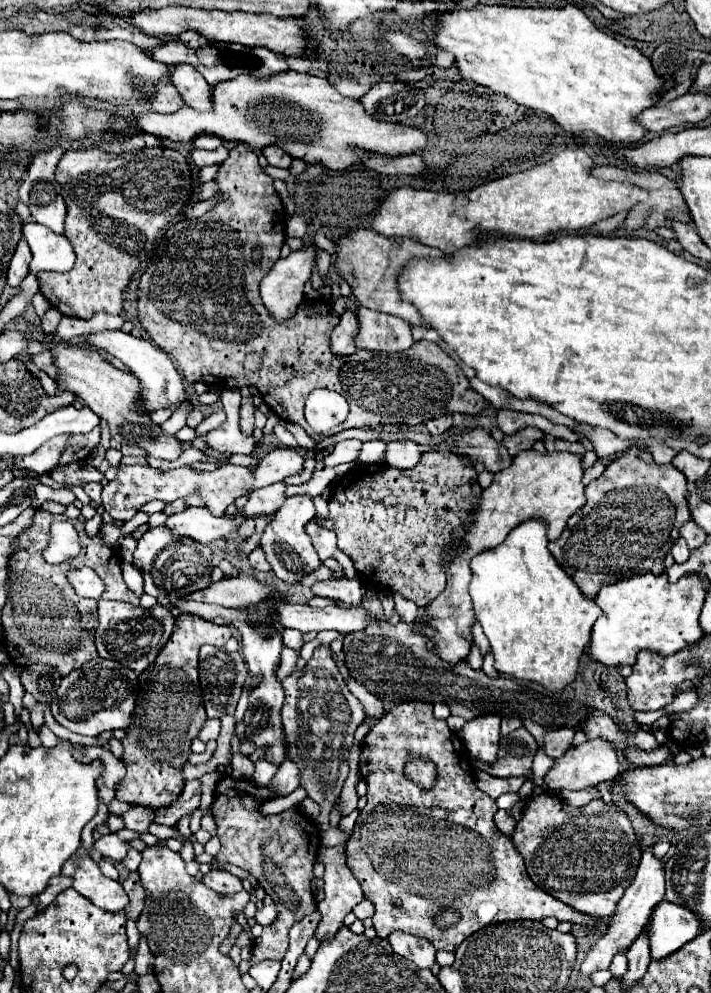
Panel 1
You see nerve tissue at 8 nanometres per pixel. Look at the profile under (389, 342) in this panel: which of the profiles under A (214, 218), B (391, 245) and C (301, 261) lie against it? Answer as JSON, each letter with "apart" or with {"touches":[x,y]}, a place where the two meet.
{"A":{"touches":[386,352]},"B":{"touches":[386,313]},"C":"apart"}

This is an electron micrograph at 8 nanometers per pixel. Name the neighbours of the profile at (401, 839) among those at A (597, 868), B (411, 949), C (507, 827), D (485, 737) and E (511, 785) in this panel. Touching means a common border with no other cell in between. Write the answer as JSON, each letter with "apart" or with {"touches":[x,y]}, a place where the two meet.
{"A":{"touches":[543,889]},"B":{"touches":[417,936]},"C":{"touches":[498,828]},"D":{"touches":[464,745]},"E":{"touches":[481,789]}}

